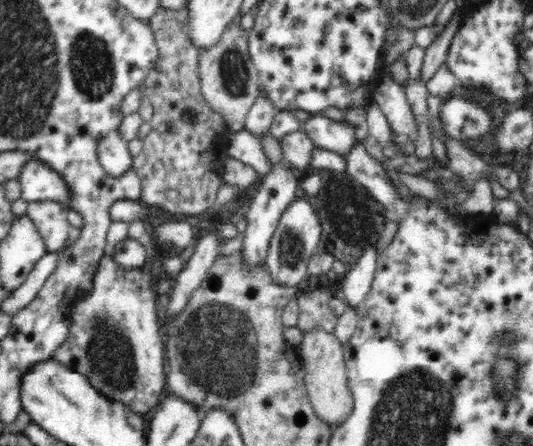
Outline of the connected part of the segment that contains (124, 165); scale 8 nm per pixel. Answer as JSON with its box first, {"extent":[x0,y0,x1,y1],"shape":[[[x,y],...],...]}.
{"extent":[97,130,134,176],"shape":[[[117,130],[97,145],[99,163],[108,176],[122,176],[133,167],[134,158],[130,155],[128,144]]]}

